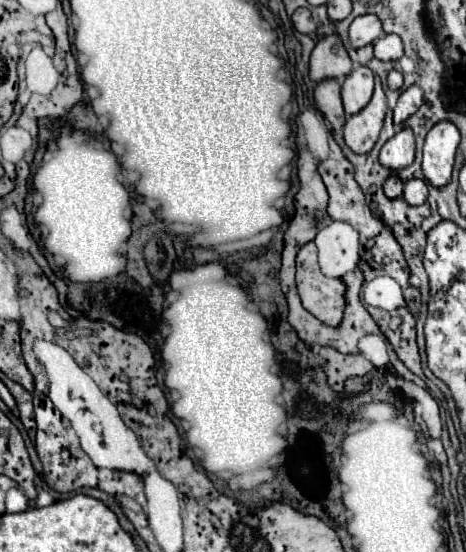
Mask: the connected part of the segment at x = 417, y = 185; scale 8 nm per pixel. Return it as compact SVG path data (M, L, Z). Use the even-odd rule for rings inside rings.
M409 180L403 190L403 198L411 206L421 206L427 200L427 186L423 180Z

